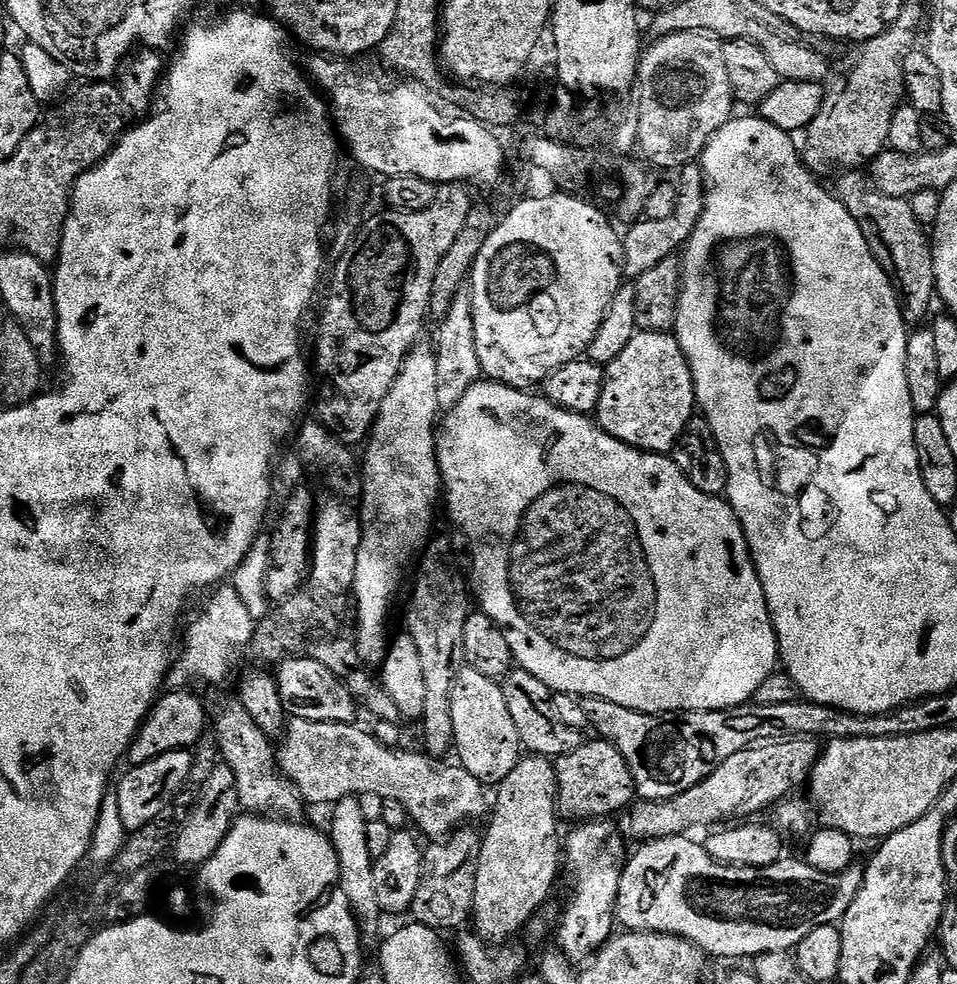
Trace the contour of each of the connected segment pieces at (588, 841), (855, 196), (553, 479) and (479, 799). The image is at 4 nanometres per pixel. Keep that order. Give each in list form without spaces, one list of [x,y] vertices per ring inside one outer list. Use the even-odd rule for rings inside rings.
[[[610,820],[579,823],[569,836],[567,833],[562,844],[562,872],[572,883],[572,893],[568,896],[568,905],[560,916],[560,924],[558,920],[554,936],[560,939],[559,951],[576,966],[591,961],[618,928],[616,903],[626,851],[623,840],[616,837],[612,823]]]
[[[860,170],[845,171],[841,175],[844,177],[834,187],[835,195],[846,206],[850,218],[858,222],[872,256],[891,280],[896,290],[896,299],[900,301],[904,323],[909,326],[923,325],[929,319],[928,311],[934,305],[936,295],[932,246],[925,225],[914,218],[914,210],[908,200],[882,194],[872,185],[871,179],[862,173]]]
[[[487,378],[470,386],[470,390],[466,390],[466,394],[462,394],[462,402],[458,402],[458,406],[451,408],[443,417],[442,427],[436,437],[436,457],[440,463],[443,503],[445,505],[448,503],[448,512],[452,515],[453,522],[460,527],[460,532],[464,535],[465,542],[468,543],[468,552],[472,555],[470,580],[474,585],[475,599],[476,596],[480,599],[479,611],[485,612],[495,622],[497,628],[504,629],[506,642],[510,642],[513,661],[519,667],[525,668],[534,678],[538,678],[553,693],[567,694],[577,698],[597,696],[603,700],[614,702],[618,706],[626,706],[630,710],[638,710],[639,712],[713,712],[714,710],[727,710],[747,705],[755,697],[762,682],[766,682],[770,678],[770,674],[777,671],[780,647],[776,641],[776,631],[766,606],[764,587],[756,573],[742,526],[738,522],[734,510],[728,505],[727,499],[702,494],[702,490],[698,490],[684,477],[682,470],[678,470],[675,460],[658,452],[641,452],[639,448],[631,448],[629,444],[623,444],[618,438],[614,438],[609,432],[604,431],[592,416],[574,414],[570,410],[559,408],[557,404],[551,404],[549,400],[544,399],[543,395],[533,394],[522,388],[511,388],[505,384],[497,384],[496,381]]]
[[[293,719],[283,733],[278,744],[278,767],[286,779],[300,791],[309,805],[328,804],[334,806],[347,796],[357,798],[366,794],[378,794],[383,800],[402,802],[408,811],[411,823],[417,824],[428,838],[447,838],[457,831],[467,820],[476,820],[484,812],[485,785],[465,768],[437,762],[423,751],[404,752],[388,748],[377,740],[371,731],[363,732],[356,724],[335,724],[334,722],[310,722]]]

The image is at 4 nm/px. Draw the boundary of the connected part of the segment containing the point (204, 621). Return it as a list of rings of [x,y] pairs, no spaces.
[[[220,586],[211,593],[212,608],[208,608],[188,628],[188,656],[175,661],[166,677],[172,690],[188,690],[192,684],[220,684],[232,672],[232,663],[239,658],[252,641],[257,621],[252,620],[232,586]]]

